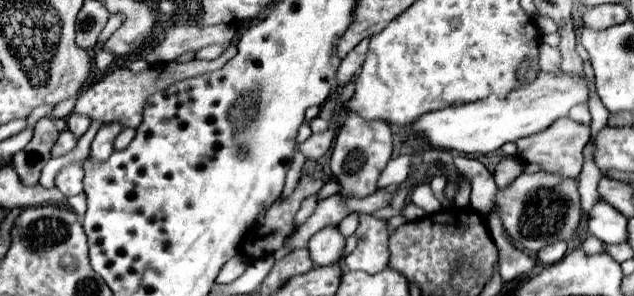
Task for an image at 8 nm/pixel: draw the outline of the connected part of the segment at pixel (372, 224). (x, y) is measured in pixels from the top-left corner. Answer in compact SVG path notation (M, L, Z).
M360 214L360 226L356 230L358 246L346 256L348 270L362 270L368 274L378 274L388 264L388 236L392 230L386 228L386 220Z

